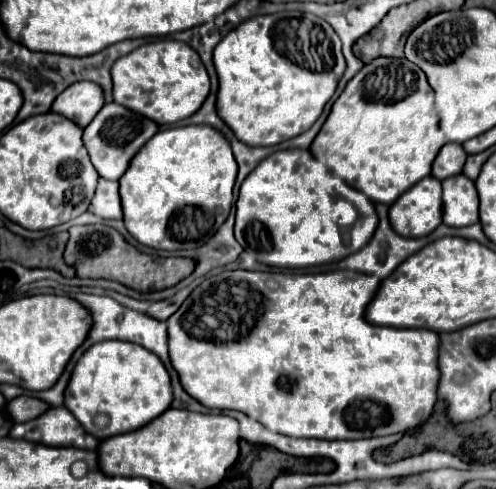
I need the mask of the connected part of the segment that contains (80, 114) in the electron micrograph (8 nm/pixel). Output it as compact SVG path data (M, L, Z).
M79 81L77 85L69 85L69 89L65 89L65 93L61 93L53 101L51 111L67 117L69 121L81 127L87 127L101 107L103 107L101 89L97 89L97 85L93 85L91 81L83 83Z

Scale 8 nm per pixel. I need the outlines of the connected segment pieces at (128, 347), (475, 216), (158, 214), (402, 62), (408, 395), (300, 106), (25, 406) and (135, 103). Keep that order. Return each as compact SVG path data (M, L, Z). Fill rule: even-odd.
M99 341L91 345L77 361L65 389L65 407L83 425L83 429L97 439L107 439L143 427L169 409L171 399L171 379L159 357L145 347L127 341ZM99 411L111 415L111 423L105 429L93 427L93 415Z
M453 175L443 181L443 223L449 227L467 227L479 221L479 199L475 183L465 175Z
M209 125L171 127L155 133L121 177L127 231L145 247L179 251L207 243L229 217L237 163L229 141Z
M377 57L371 63L363 65L363 69L347 83L343 93L333 103L331 113L313 139L309 151L319 163L327 165L353 189L365 193L373 203L391 205L401 193L405 193L409 187L431 173L435 155L447 143L437 123L439 121L433 105L433 89L429 87L425 73L407 59Z
M223 271L205 279L193 289L185 303L169 317L167 335L169 335L169 359L179 375L179 381L187 395L197 399L209 409L235 409L253 417L267 429L289 435L289 437L313 437L313 439L367 439L391 435L407 429L415 429L425 423L437 403L437 347L439 335L427 329L395 329L395 327L377 327L367 323L365 307L373 299L379 287L377 277L353 271L333 271L333 273L261 273L261 271Z
M281 11L275 15L257 15L243 21L227 33L213 53L213 65L219 77L217 113L235 133L235 137L253 147L277 145L307 131L321 115L325 103L333 97L345 71L341 41L337 33L317 15L299 11Z
M15 397L11 401L7 401L7 415L15 421L15 423L25 423L25 421L31 421L33 417L39 417L45 409L49 409L49 405L41 403L39 399L35 397Z
M155 41L141 45L111 67L113 101L137 111L159 125L171 125L191 117L209 93L209 75L197 51L181 41Z

